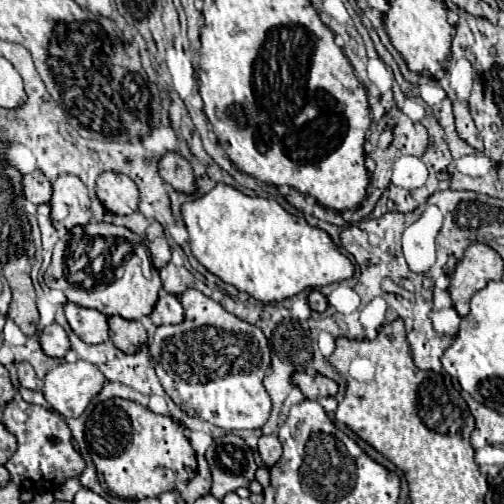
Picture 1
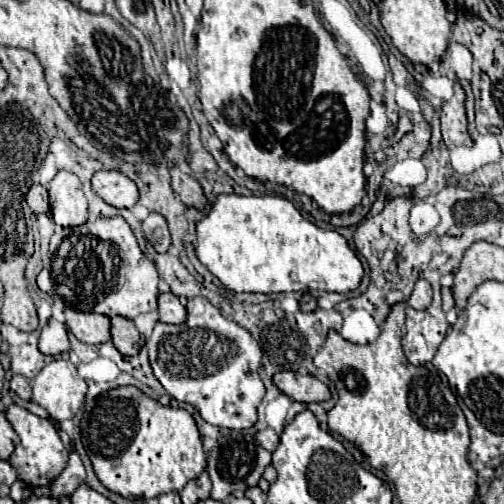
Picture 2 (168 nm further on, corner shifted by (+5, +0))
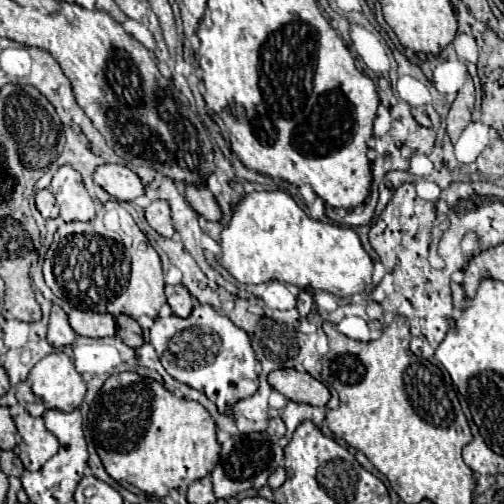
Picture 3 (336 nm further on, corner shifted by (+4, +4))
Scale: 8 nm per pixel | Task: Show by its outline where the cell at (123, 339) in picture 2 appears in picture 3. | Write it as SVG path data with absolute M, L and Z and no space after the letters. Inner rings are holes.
M120 314L116 318L116 326L118 326L118 336L122 338L122 342L126 346L132 346L132 348L138 348L144 344L144 338L142 338L142 330L140 330L140 324L126 316L126 314Z

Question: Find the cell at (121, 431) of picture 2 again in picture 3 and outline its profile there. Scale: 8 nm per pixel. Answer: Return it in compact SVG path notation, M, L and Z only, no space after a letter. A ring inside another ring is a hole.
M136 372L112 374L104 382L100 394L90 406L88 428L106 472L126 490L152 498L162 498L172 488L184 492L190 482L200 480L212 472L220 454L220 446L216 442L216 424L204 406L192 400L176 398L162 384L150 378L142 378Z

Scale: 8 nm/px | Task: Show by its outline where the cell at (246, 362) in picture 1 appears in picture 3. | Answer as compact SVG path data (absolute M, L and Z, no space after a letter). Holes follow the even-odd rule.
M210 304L194 306L188 318L156 318L150 328L150 344L172 378L204 392L222 414L232 414L236 402L250 398L258 390L256 354L248 334L230 318L218 314Z

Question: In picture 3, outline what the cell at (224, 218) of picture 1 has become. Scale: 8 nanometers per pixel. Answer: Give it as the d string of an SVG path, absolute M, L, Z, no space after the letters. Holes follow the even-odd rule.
M282 190L252 192L232 204L232 218L220 232L218 262L242 284L278 280L300 288L326 290L340 298L362 292L372 282L374 266L352 228L308 218Z

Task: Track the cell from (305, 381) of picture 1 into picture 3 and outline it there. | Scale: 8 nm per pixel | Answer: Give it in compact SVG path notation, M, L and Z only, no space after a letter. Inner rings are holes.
M282 368L282 370L270 372L268 382L274 390L278 390L280 394L284 394L288 400L294 400L294 402L326 406L326 402L330 400L330 390L308 372Z

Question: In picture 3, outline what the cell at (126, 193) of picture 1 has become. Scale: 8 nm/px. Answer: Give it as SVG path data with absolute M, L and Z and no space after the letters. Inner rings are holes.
M102 164L94 172L94 182L102 186L108 194L112 194L116 200L132 202L140 194L144 194L144 186L130 168L122 164Z

